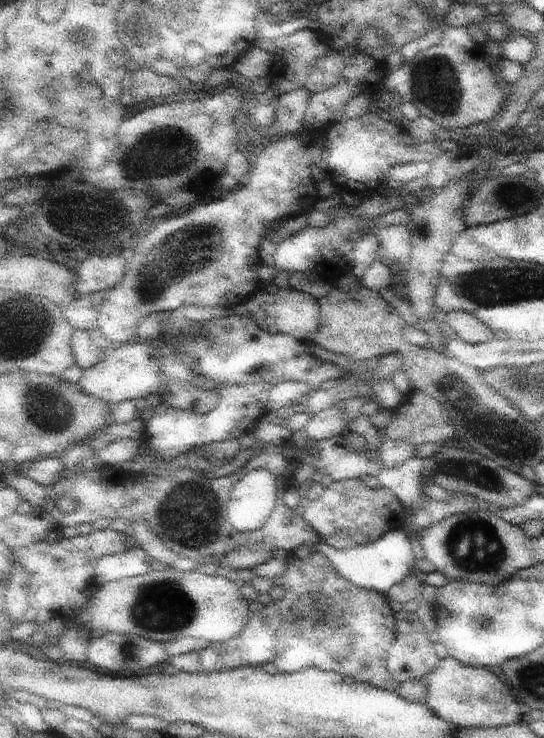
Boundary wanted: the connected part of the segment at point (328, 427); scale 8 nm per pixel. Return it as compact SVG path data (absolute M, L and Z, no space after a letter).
M328 406L325 410L314 414L310 422L303 428L308 434L308 440L323 440L337 438L342 434L346 426L347 412Z

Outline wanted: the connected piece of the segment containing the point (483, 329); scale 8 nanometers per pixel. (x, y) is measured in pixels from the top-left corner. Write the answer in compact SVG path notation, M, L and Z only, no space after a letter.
M450 310L448 325L454 330L457 338L469 344L481 344L496 339L494 332L489 330L476 316L464 310Z

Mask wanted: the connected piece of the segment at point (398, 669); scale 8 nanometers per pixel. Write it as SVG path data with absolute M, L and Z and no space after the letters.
M424 630L412 634L397 632L388 658L388 670L394 680L403 684L414 678L430 676L441 662L434 646Z

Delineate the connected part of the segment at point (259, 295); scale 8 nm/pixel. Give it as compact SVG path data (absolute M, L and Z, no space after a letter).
M261 287L254 296L246 302L245 306L250 314L251 320L269 334L286 334L300 340L300 342L314 343L314 338L320 330L322 312L315 298L306 292L298 292L288 288L279 288L274 294L266 292Z

